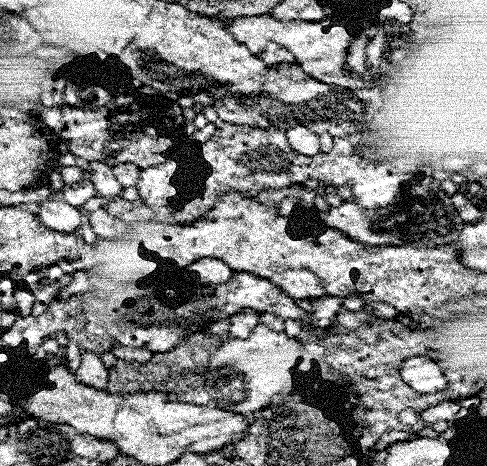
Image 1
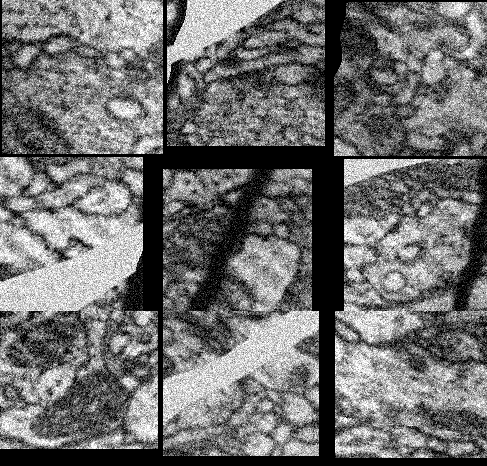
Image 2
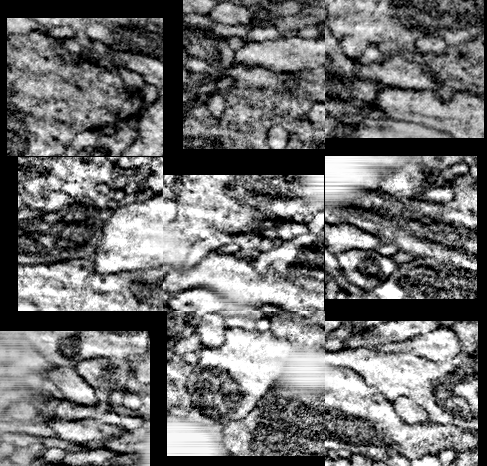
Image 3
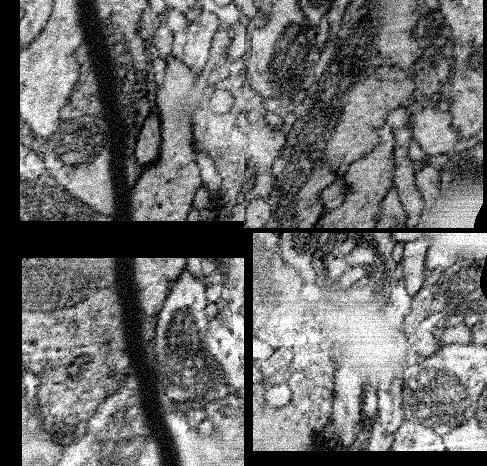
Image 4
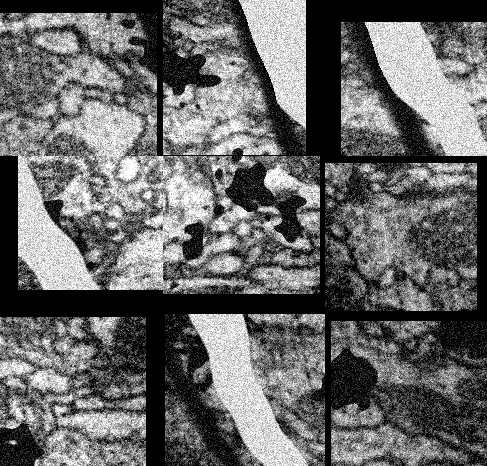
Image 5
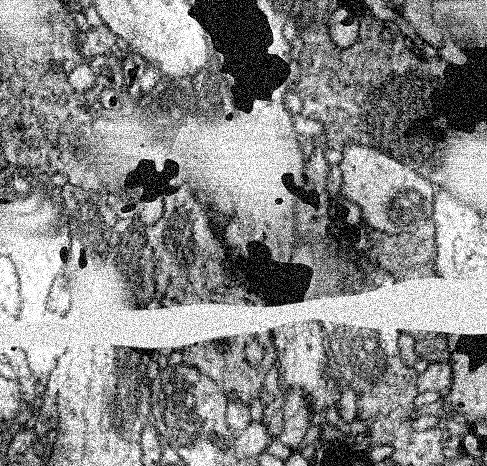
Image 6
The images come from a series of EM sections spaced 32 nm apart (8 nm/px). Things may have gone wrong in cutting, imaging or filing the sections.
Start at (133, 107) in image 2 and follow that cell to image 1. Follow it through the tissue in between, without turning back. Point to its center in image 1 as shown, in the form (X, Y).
(422, 373)

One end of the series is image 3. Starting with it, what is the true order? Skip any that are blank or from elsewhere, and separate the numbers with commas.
3, 5, 4, 2, 6, 1

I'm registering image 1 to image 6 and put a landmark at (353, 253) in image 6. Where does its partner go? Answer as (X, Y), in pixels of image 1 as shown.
(206, 322)

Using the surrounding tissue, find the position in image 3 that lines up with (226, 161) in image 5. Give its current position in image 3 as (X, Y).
(340, 277)

